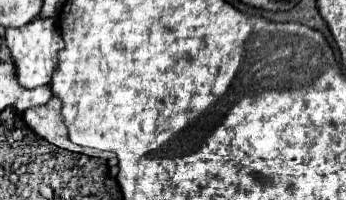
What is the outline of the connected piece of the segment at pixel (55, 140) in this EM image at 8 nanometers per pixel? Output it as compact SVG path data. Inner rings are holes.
M50 98L42 106L28 108L22 114L22 120L34 134L38 134L40 138L44 138L46 142L50 142L56 148L104 160L114 158L114 154L110 154L110 152L98 152L96 149L80 148L80 146L70 144L70 140L66 138L66 124L58 116L58 98Z

